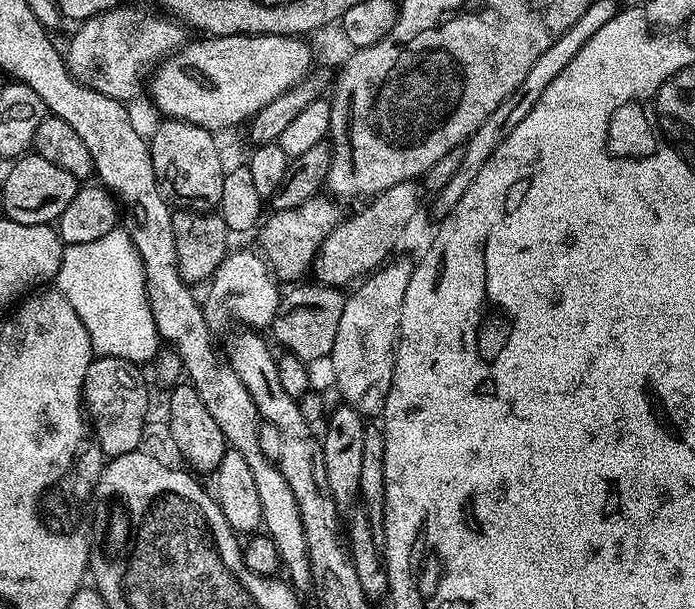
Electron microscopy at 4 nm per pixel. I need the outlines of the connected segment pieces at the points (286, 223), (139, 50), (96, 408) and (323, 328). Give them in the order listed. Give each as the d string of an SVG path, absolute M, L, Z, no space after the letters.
M317 194L314 198L302 202L302 206L294 206L290 210L281 212L273 211L272 217L269 215L263 221L259 229L259 232L261 231L259 251L270 265L270 271L277 281L296 282L301 279L299 276L304 276L307 272L309 275L310 269L315 265L316 255L322 242L342 219L340 208L335 203L337 203L335 199Z
M121 6L83 21L68 44L68 52L66 48L69 74L98 94L132 102L140 92L140 75L159 65L177 47L172 37L173 21L160 16L147 16L140 8Z
M96 356L86 370L82 400L91 431L105 457L121 456L141 447L144 419L148 416L148 384L140 372L143 372L141 365L109 356Z
M311 283L295 285L291 287L294 289L281 297L275 322L270 329L275 338L284 345L282 347L305 362L329 357L347 299L345 293L342 294L343 291L335 285Z

